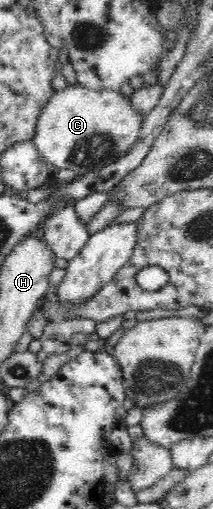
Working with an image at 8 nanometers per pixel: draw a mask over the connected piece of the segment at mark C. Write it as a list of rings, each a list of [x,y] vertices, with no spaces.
[[[78,83],[57,90],[42,109],[35,126],[33,145],[44,164],[57,172],[72,170],[76,176],[97,171],[114,162],[139,137],[141,119],[120,90],[96,91]]]

